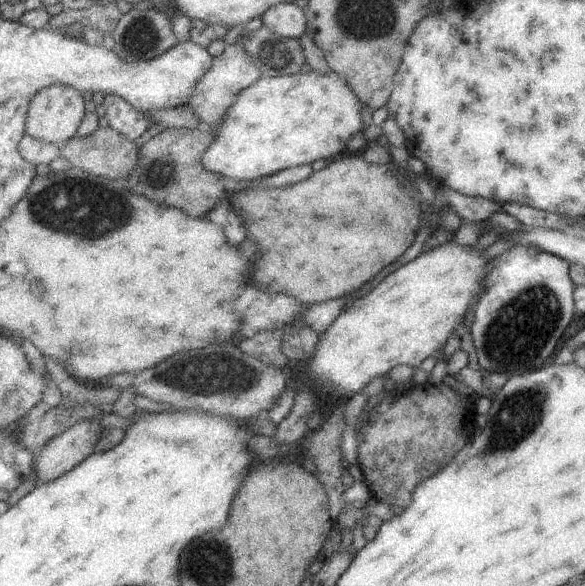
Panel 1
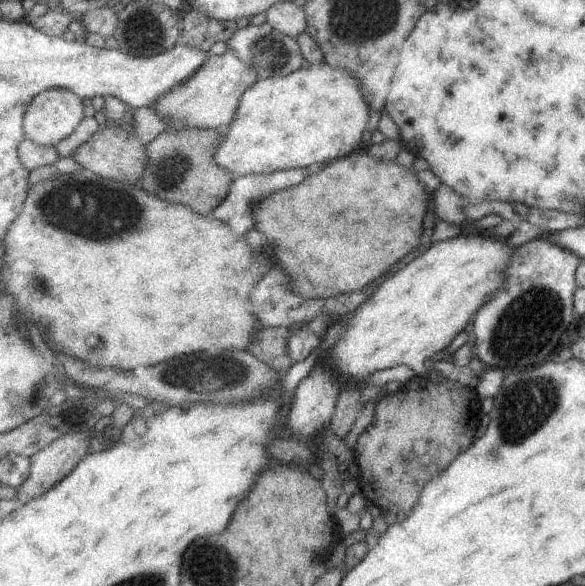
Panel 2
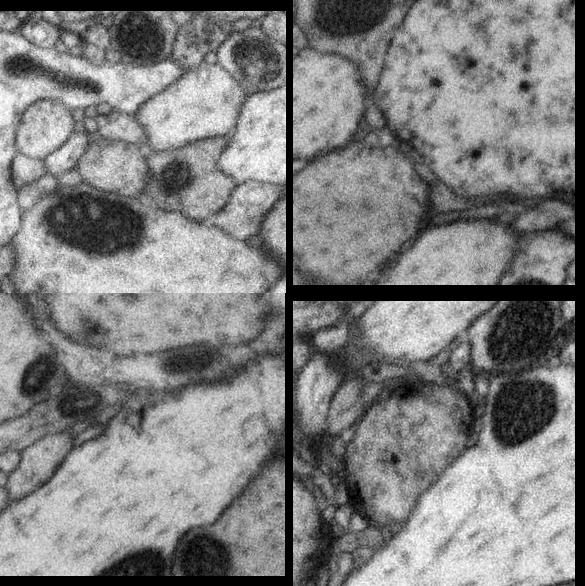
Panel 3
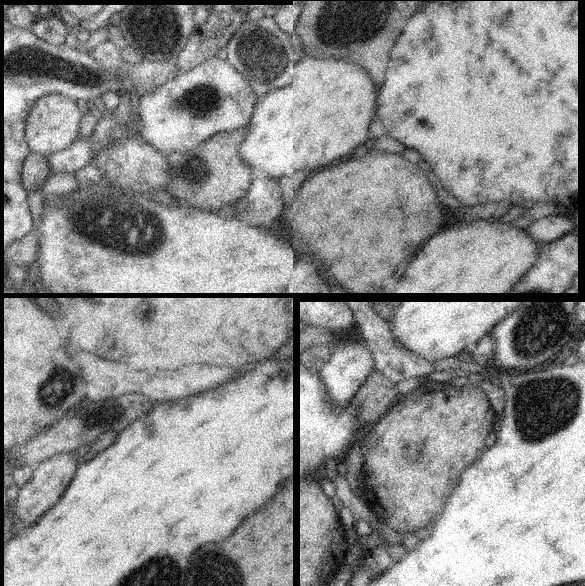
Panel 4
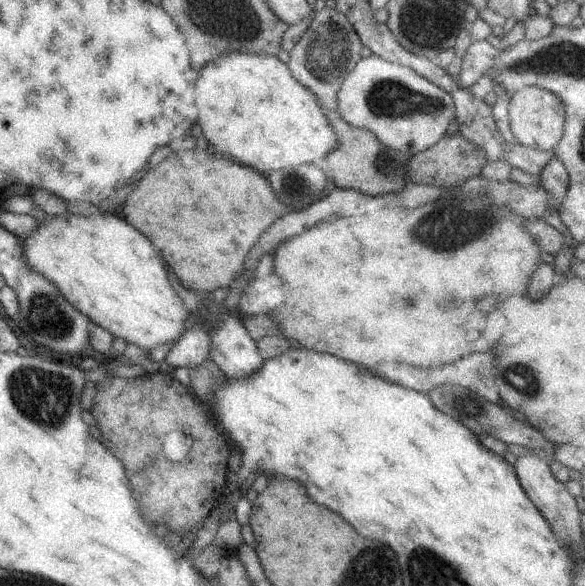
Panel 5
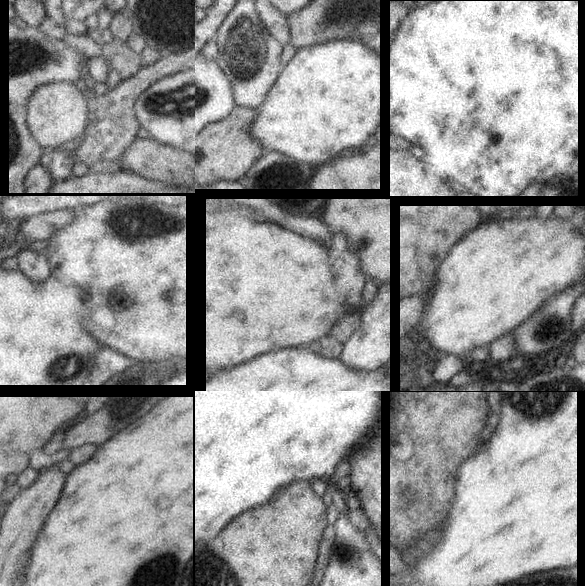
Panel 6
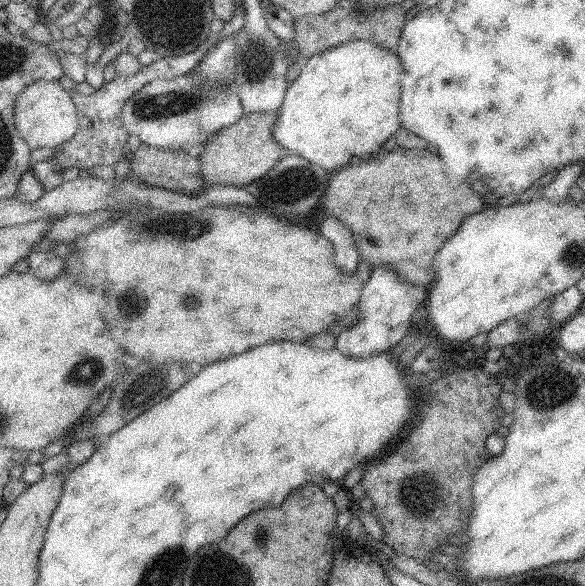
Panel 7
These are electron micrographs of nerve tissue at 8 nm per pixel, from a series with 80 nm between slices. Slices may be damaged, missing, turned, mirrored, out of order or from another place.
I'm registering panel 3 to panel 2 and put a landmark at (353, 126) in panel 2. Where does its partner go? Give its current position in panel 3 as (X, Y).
(343, 117)

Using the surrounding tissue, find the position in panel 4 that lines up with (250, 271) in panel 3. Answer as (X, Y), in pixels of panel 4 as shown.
(261, 266)

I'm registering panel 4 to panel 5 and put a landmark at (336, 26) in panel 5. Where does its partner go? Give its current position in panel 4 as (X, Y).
(252, 31)

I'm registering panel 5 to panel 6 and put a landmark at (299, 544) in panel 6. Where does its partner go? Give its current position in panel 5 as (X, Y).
(276, 544)

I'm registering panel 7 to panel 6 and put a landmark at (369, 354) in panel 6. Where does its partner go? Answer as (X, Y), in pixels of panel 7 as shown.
(359, 351)

